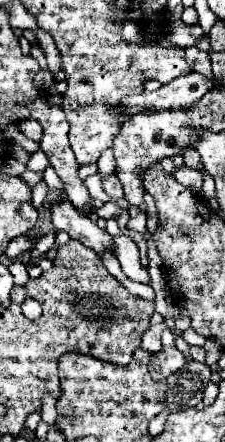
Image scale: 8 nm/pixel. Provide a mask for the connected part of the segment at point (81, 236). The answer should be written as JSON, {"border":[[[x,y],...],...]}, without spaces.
{"border":[[[65,201],[55,203],[51,207],[51,219],[57,231],[69,233],[71,239],[81,241],[85,247],[93,249],[99,257],[105,251],[111,251],[115,255],[113,237],[105,229],[99,229],[97,223],[93,223],[89,217],[81,217],[81,213],[77,213],[71,203]]]}

